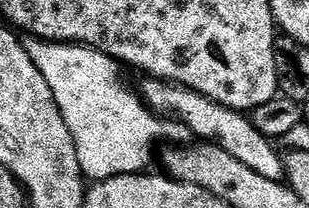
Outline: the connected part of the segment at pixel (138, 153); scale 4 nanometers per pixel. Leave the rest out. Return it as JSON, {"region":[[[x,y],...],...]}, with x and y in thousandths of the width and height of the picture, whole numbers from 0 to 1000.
{"region":[[[94,168],[71,202],[91,245],[91,274],[152,385],[155,418],[168,423],[172,471],[194,514],[194,553],[207,553],[207,591],[220,591],[220,630],[233,630],[233,688],[246,688],[246,764],[259,764],[259,822],[282,875],[314,880],[388,841],[482,817],[485,750],[498,736],[498,692],[508,678],[576,678],[589,654],[605,654],[599,601],[528,572],[476,524],[456,462],[437,433],[430,447],[395,394],[395,370],[382,356],[385,298],[366,293],[350,264],[291,236],[282,216],[129,192]]]}

